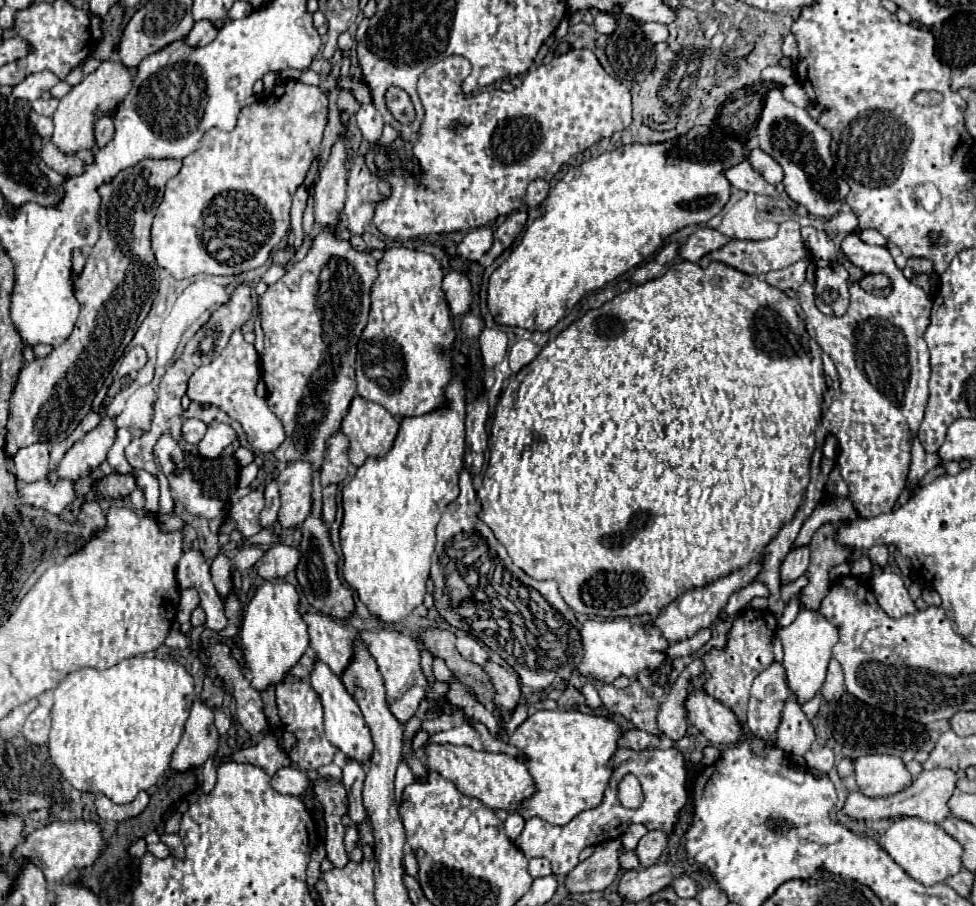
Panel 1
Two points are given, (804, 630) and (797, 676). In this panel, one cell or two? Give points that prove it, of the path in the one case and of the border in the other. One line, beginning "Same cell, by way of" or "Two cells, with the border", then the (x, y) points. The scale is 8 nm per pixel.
Same cell, by way of (804, 653)

